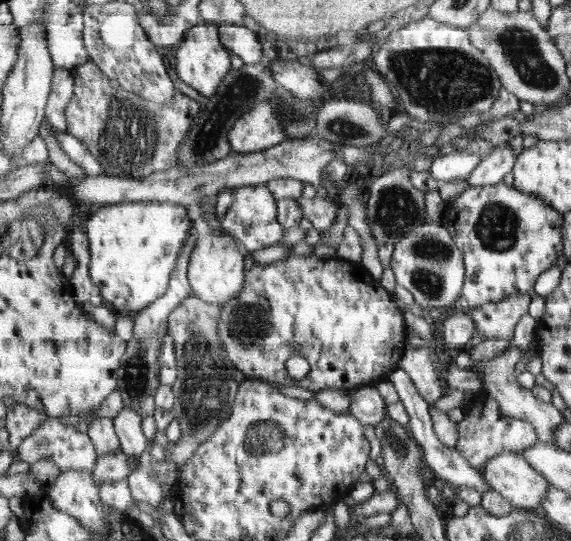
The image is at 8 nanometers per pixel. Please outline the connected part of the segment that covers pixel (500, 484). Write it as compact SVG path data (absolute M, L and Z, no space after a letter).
M525 453L494 456L480 472L517 510L540 508L551 487L551 481L527 461Z

